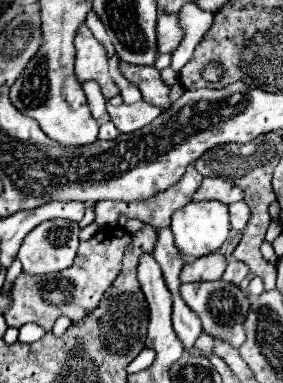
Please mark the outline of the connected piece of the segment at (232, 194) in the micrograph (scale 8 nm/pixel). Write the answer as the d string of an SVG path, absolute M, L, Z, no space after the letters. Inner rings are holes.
M203 178L203 184L193 196L195 202L201 200L219 200L223 204L233 204L243 200L243 190L237 184L231 184L229 180L219 178Z

